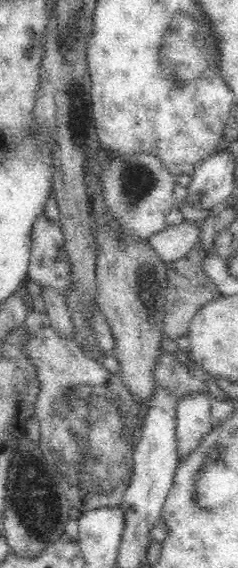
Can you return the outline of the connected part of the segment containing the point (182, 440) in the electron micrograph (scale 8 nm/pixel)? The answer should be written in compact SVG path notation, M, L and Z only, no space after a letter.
M195 394L183 398L177 404L177 418L175 418L175 436L177 436L177 456L179 460L193 454L199 442L211 432L211 396Z

